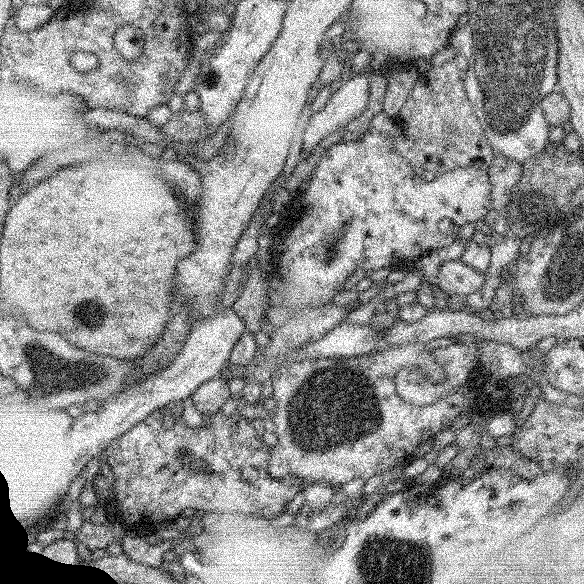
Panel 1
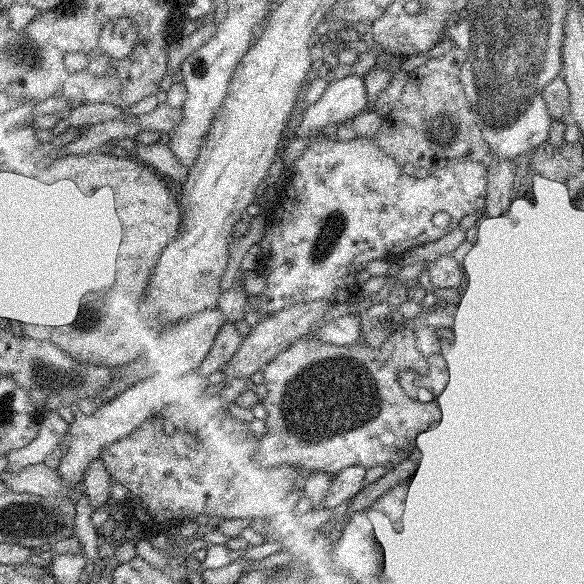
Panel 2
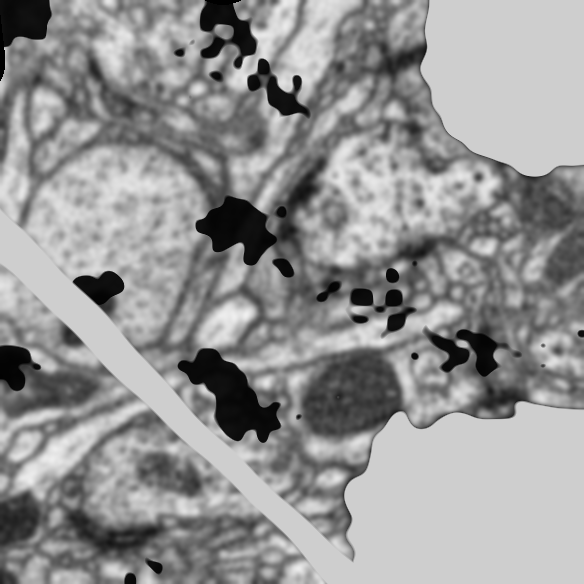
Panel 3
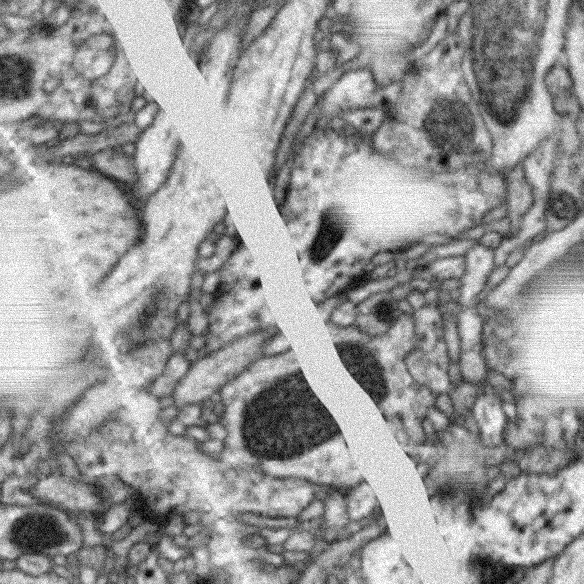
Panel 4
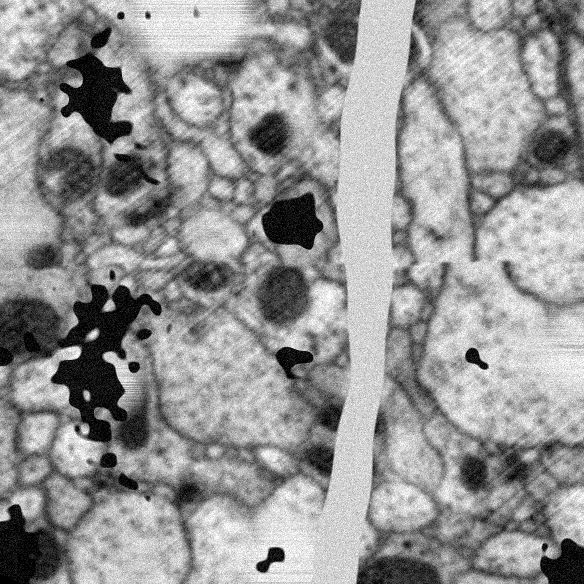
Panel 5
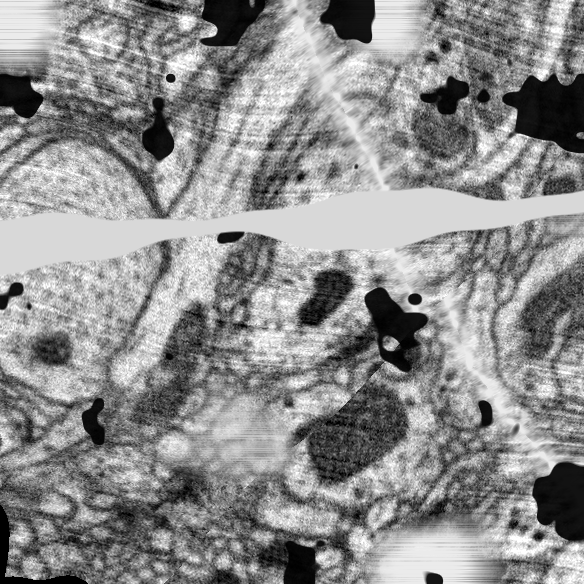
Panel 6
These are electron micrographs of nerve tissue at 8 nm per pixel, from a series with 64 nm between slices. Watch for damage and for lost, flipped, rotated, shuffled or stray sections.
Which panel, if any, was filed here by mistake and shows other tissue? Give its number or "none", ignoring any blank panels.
5

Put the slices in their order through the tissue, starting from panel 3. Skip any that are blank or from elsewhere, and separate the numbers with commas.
3, 1, 2, 4, 6

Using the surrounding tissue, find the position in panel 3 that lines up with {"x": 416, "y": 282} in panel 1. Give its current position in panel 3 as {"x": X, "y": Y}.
{"x": 423, "y": 272}

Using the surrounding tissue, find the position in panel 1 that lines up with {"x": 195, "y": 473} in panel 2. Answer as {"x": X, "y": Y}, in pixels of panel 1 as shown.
{"x": 193, "y": 467}

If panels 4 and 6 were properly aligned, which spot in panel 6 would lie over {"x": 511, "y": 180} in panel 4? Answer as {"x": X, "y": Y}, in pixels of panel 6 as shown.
{"x": 487, "y": 190}

